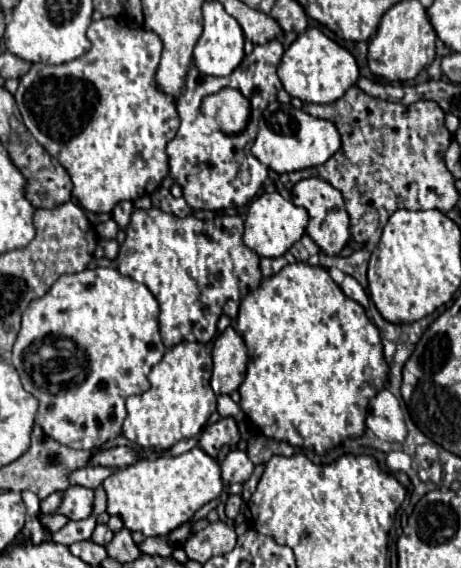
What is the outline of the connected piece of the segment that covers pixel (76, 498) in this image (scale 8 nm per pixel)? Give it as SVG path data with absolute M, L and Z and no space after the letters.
M74 485L64 491L62 515L66 515L68 519L74 519L74 521L80 521L92 513L92 505L94 505L94 491L88 487Z

